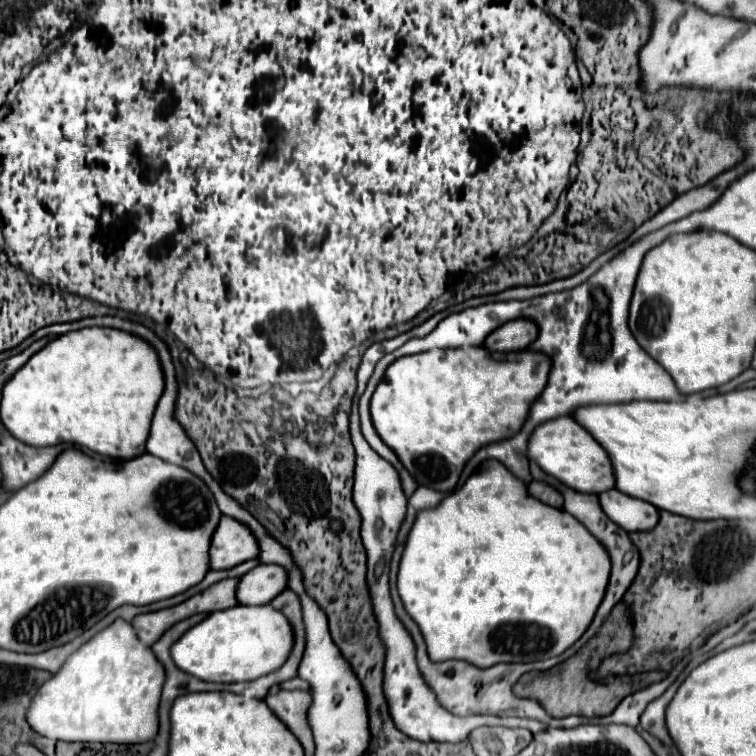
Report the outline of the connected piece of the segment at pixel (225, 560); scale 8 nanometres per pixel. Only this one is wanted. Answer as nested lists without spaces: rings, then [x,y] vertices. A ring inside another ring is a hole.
[[[223,516],[211,542],[211,568],[227,570],[245,560],[257,558],[257,552],[261,552],[257,544],[257,538],[245,528],[245,524]]]

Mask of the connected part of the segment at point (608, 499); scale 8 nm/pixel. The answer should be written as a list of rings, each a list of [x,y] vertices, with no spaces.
[[[615,488],[599,494],[599,500],[603,512],[627,532],[651,530],[659,522],[659,510],[653,504],[627,496]]]

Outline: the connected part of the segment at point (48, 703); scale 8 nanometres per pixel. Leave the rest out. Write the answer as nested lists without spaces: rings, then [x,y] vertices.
[[[117,618],[109,628],[101,630],[77,652],[73,652],[61,670],[37,690],[27,712],[27,722],[37,734],[65,742],[149,742],[159,732],[157,704],[161,700],[163,684],[165,668],[161,668],[161,662],[153,656],[151,646],[141,644],[135,628],[129,622]]]

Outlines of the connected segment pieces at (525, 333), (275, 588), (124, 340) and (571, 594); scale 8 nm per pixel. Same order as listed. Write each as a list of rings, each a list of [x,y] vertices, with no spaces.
[[[517,318],[493,330],[483,346],[497,352],[515,352],[529,348],[537,340],[537,336],[539,336],[539,328],[533,320]]]
[[[259,564],[241,578],[237,586],[237,600],[249,606],[269,604],[273,596],[279,596],[279,592],[285,590],[285,580],[285,568],[277,564]]]
[[[81,328],[51,340],[43,350],[13,374],[3,388],[1,420],[5,428],[29,446],[53,446],[61,442],[79,444],[113,458],[135,458],[145,454],[151,418],[165,388],[157,350],[135,334],[115,328]]]
[[[493,460],[491,468],[485,468],[483,472],[469,476],[469,480],[463,484],[463,488],[447,494],[445,500],[437,508],[423,510],[421,514],[417,514],[417,520],[409,532],[409,538],[407,538],[405,550],[403,550],[403,558],[399,564],[397,588],[399,588],[401,600],[405,604],[405,610],[419,624],[419,628],[425,636],[427,652],[433,662],[465,660],[465,662],[475,664],[477,668],[491,668],[499,662],[547,660],[547,658],[559,656],[571,644],[575,644],[583,636],[583,632],[589,628],[589,624],[593,622],[593,616],[605,596],[605,590],[609,584],[609,568],[611,568],[611,560],[609,560],[605,546],[595,536],[591,536],[589,530],[583,528],[583,524],[577,518],[569,516],[565,510],[557,510],[553,506],[541,504],[539,500],[533,500],[533,496],[529,496],[529,492],[527,492],[525,482],[515,478],[501,462]]]

